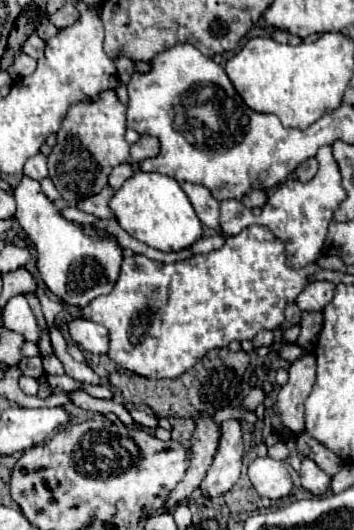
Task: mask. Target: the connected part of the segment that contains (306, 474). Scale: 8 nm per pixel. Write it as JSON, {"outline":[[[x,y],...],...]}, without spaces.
{"outline":[[[302,458],[302,470],[300,470],[300,482],[302,488],[306,488],[312,494],[324,494],[328,484],[330,484],[330,476],[326,476],[318,464],[310,458]]]}

